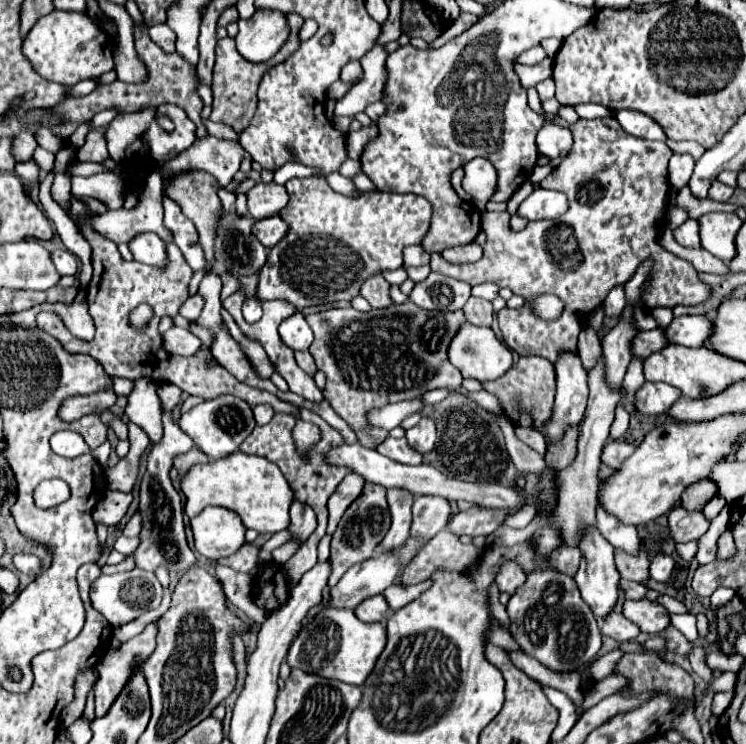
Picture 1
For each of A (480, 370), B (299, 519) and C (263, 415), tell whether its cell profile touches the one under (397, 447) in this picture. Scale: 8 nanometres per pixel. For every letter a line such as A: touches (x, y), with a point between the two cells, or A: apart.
A: apart
B: apart
C: apart

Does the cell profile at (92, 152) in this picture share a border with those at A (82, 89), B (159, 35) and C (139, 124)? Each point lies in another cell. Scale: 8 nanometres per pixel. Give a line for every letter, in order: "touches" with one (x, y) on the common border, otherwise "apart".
A: apart
B: apart
C: touches (106, 142)

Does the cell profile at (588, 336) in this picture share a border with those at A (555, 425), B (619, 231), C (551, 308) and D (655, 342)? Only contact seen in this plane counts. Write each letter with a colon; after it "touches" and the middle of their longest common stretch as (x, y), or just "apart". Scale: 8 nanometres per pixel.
A: touches (581, 363)
B: touches (578, 337)
C: apart
D: apart

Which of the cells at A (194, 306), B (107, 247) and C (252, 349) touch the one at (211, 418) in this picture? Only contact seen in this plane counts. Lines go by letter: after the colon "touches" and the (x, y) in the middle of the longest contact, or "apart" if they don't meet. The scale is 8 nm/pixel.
A: apart
B: touches (231, 395)
C: apart

